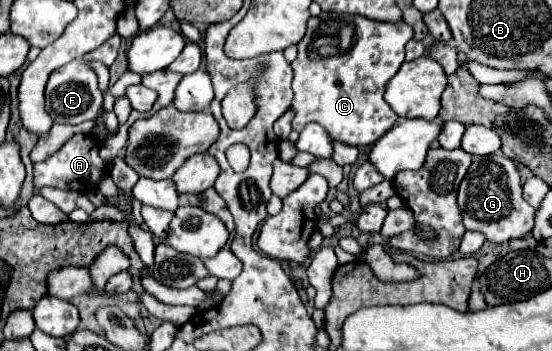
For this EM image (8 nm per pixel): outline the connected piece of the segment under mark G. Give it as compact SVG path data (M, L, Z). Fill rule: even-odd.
M502 151L488 157L474 157L458 189L458 205L466 231L478 231L490 243L520 239L534 227L534 207L522 197L520 173Z

